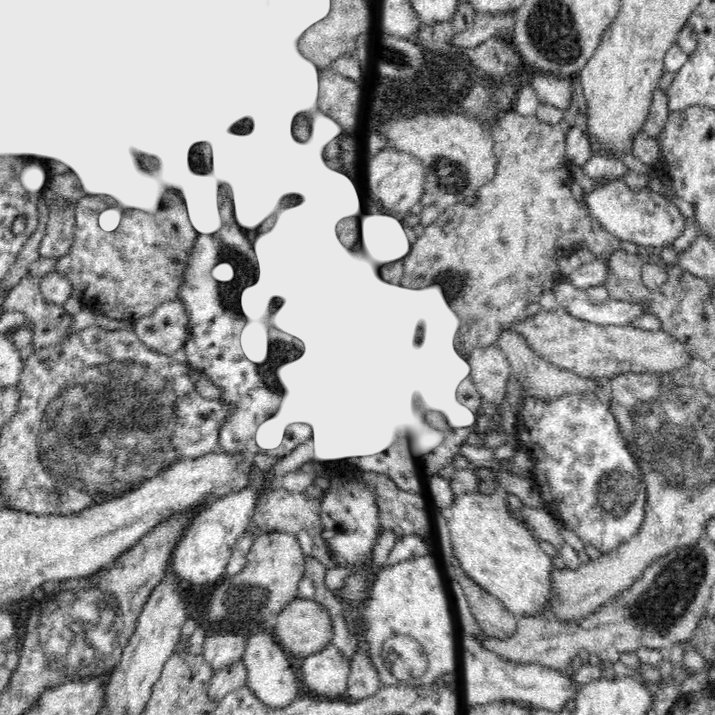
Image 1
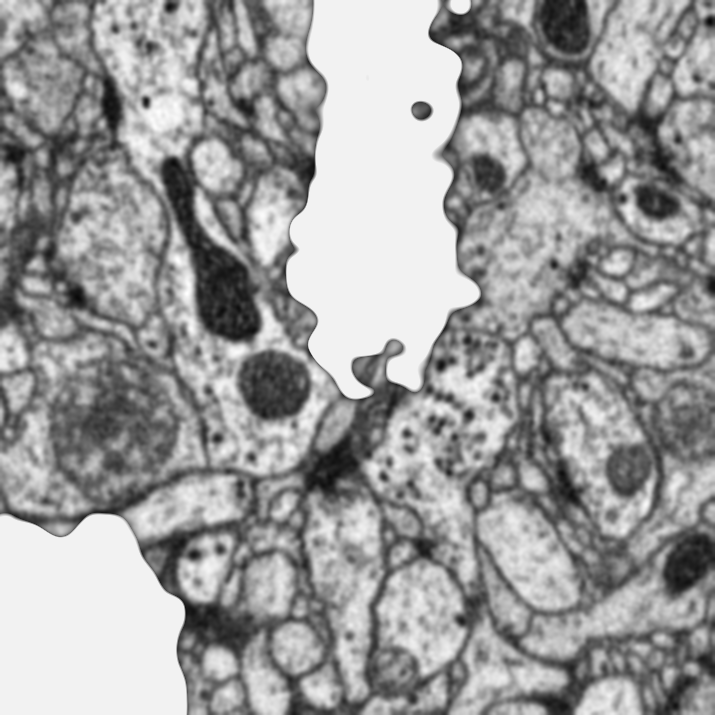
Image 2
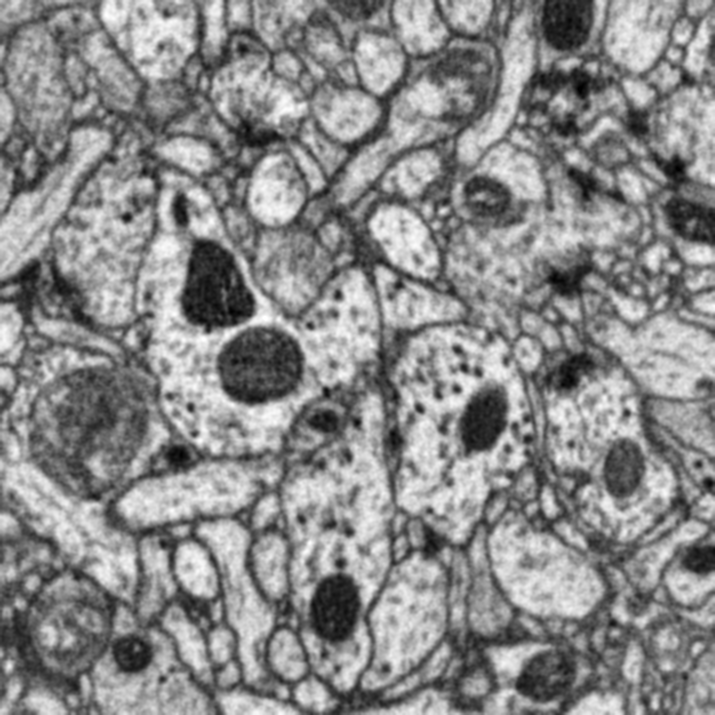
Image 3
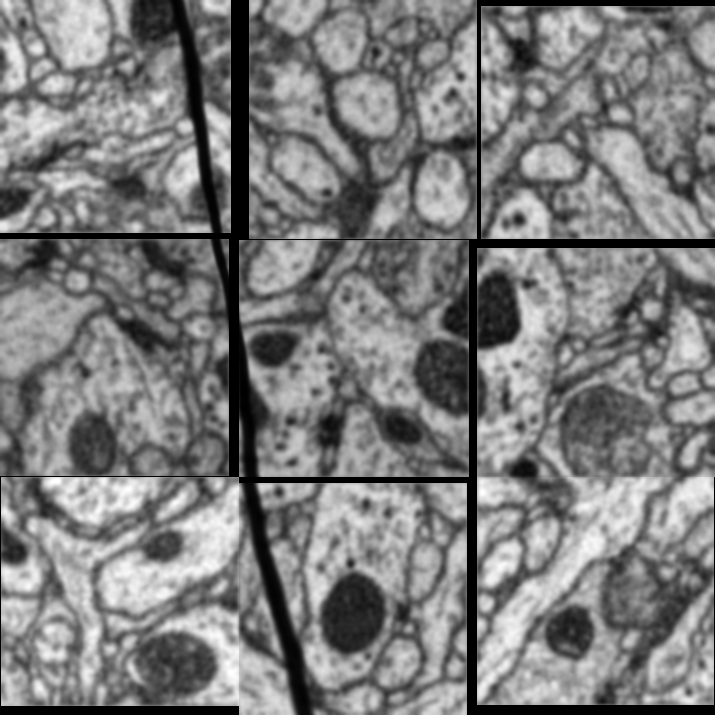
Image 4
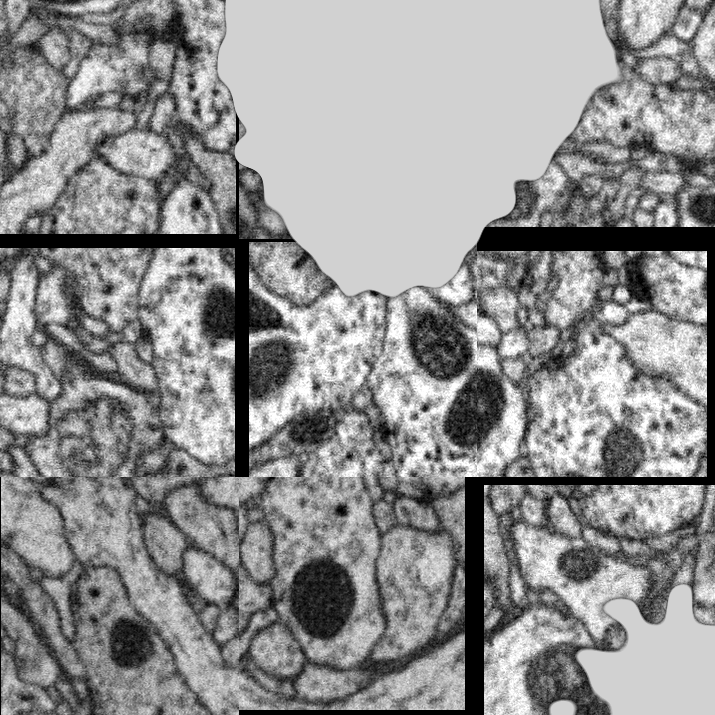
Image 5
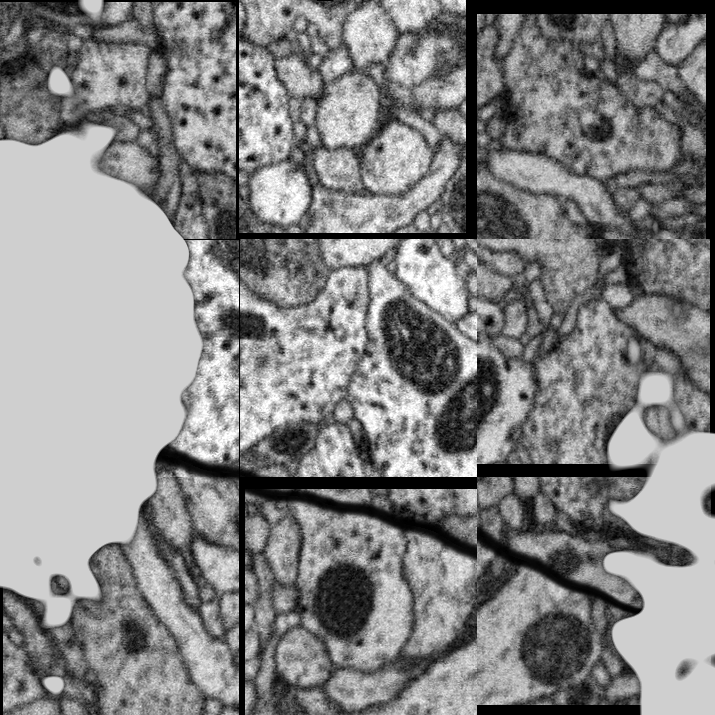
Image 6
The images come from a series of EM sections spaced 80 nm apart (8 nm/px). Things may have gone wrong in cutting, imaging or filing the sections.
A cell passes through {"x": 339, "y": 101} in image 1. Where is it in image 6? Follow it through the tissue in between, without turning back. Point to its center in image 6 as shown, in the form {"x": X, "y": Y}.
{"x": 348, "y": 115}

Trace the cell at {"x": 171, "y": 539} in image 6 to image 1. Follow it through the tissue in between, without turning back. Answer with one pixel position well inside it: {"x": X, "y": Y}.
{"x": 150, "y": 648}

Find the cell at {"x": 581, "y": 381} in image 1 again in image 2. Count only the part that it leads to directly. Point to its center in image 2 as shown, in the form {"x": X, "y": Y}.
{"x": 547, "y": 329}

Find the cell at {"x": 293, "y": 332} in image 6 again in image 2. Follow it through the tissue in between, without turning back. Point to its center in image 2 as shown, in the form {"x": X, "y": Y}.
{"x": 263, "y": 402}

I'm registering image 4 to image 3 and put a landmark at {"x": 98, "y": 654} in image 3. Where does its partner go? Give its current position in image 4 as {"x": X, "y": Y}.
{"x": 606, "y": 631}

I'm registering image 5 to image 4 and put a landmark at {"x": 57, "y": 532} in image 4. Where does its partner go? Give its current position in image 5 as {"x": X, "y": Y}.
{"x": 675, "y": 545}

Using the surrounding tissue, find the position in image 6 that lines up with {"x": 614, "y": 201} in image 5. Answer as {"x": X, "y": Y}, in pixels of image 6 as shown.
{"x": 600, "y": 230}

